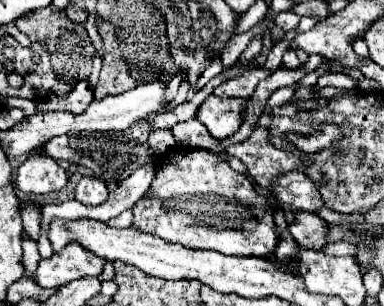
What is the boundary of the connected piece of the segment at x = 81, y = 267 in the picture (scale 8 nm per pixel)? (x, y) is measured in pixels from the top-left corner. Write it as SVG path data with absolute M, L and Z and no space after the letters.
M68 244L64 250L54 252L50 258L40 260L38 270L32 274L34 282L42 288L58 288L76 278L100 276L104 260L78 248L78 244Z

